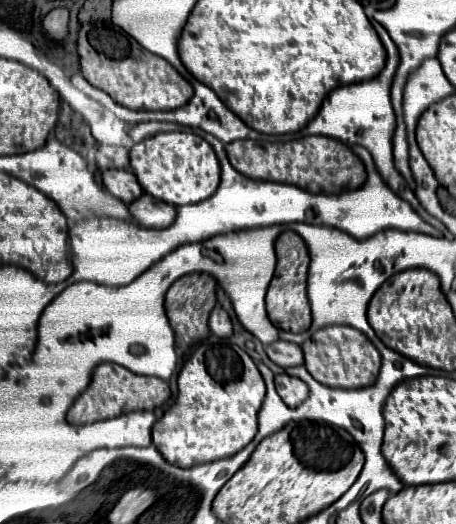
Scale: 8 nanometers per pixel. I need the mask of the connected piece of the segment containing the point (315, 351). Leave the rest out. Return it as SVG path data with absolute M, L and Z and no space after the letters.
M332 325L316 331L302 343L304 365L310 375L328 387L368 387L380 373L380 353L372 341L348 325Z

